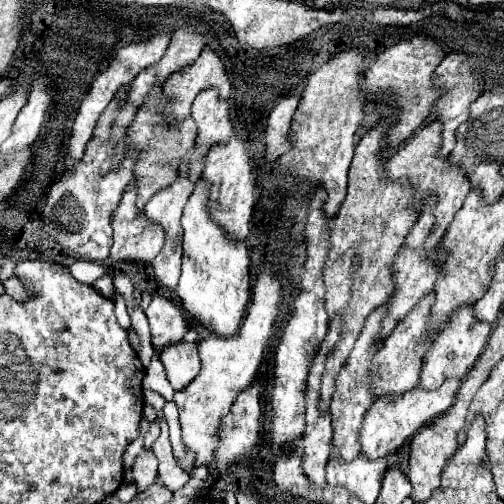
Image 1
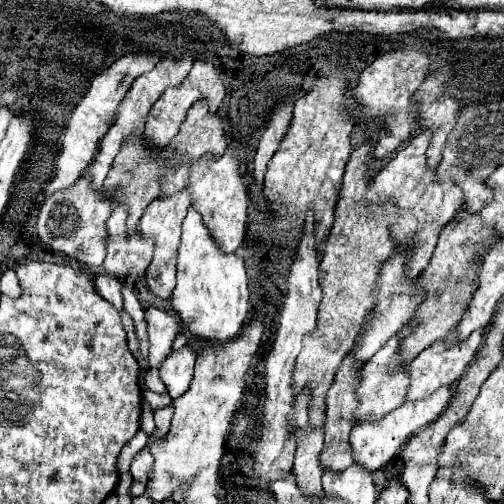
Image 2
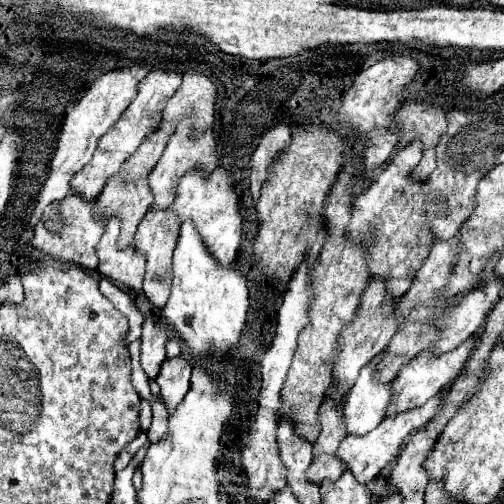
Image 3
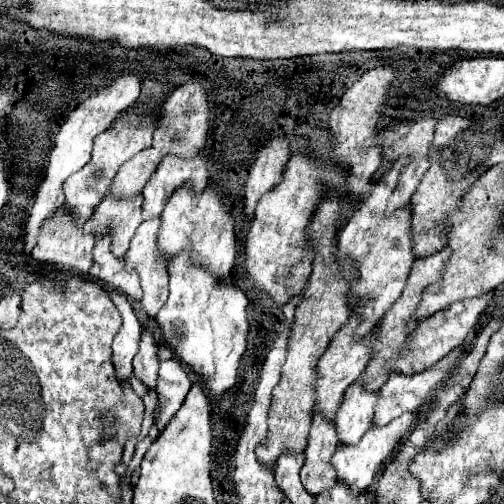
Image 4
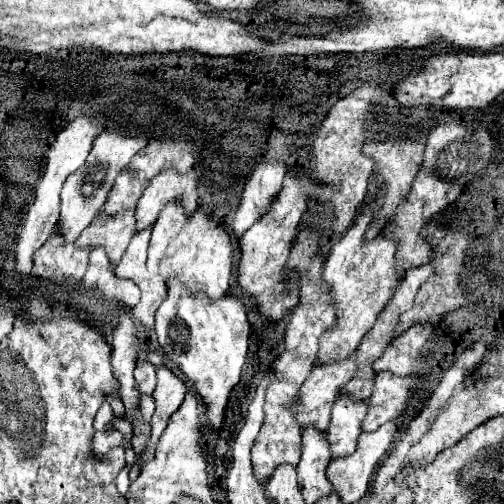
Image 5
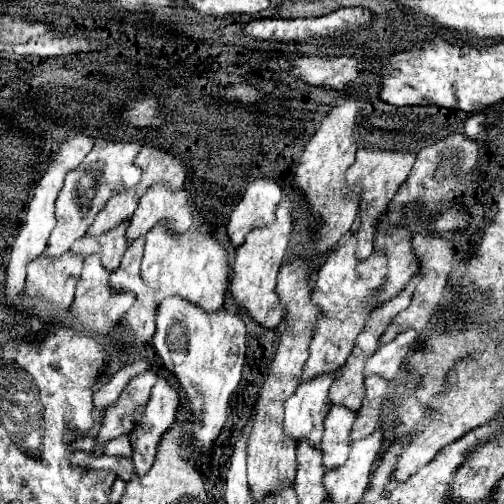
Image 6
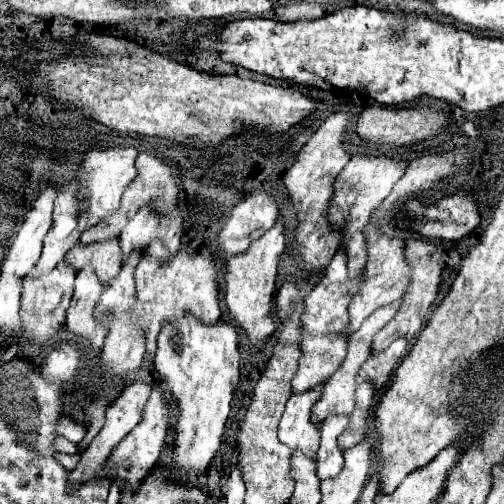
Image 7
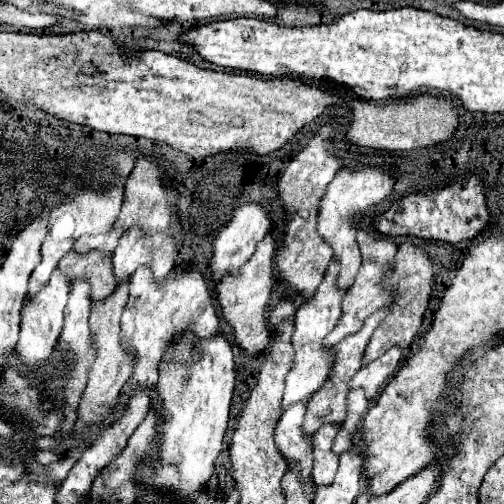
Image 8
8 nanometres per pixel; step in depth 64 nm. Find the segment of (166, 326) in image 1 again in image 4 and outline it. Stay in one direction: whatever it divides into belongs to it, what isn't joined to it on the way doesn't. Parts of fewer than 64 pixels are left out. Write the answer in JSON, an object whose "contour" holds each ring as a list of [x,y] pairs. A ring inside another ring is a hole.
{"contour":[[[146,328],[142,332],[142,340],[140,340],[140,350],[134,358],[134,374],[148,386],[154,388],[156,386],[156,376],[158,376],[158,340],[156,336]]]}

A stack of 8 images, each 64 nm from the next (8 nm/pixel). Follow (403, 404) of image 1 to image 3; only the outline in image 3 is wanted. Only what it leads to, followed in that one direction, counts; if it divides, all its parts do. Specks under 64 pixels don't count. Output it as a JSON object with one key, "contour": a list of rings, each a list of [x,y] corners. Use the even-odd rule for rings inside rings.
{"contour":[[[436,394],[434,398],[430,398],[424,406],[420,408],[412,408],[412,410],[404,410],[392,418],[386,418],[382,424],[378,424],[372,432],[368,434],[362,434],[362,436],[346,436],[338,448],[338,456],[348,464],[348,470],[356,476],[358,482],[366,484],[370,482],[374,476],[378,476],[392,460],[396,460],[396,456],[400,454],[404,442],[406,442],[406,436],[410,436],[412,432],[424,428],[424,424],[428,424],[432,420],[432,416],[436,416],[436,412],[440,410],[442,406],[442,394]]]}

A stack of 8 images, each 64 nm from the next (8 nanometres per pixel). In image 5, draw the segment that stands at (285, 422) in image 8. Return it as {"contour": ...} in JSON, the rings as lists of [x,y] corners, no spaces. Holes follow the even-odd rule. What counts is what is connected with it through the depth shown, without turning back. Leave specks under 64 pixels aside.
{"contour":[[[356,352],[334,364],[316,364],[298,394],[296,418],[300,424],[326,430],[332,418],[332,406],[340,390],[356,376]]]}

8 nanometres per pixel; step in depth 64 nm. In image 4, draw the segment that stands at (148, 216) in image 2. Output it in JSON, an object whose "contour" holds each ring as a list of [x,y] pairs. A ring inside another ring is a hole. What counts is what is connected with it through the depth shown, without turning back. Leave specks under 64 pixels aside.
{"contour":[[[160,216],[142,222],[126,252],[128,268],[136,268],[140,272],[144,290],[142,310],[148,314],[148,318],[154,318],[168,298],[168,262],[166,256],[158,252],[156,242],[160,222]]]}

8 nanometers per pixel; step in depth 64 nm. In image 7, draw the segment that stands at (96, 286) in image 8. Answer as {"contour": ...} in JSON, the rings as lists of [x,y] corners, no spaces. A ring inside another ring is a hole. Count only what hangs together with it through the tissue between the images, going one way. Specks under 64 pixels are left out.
{"contour":[[[114,236],[110,240],[104,240],[100,244],[76,244],[68,250],[66,260],[76,266],[78,270],[84,268],[84,264],[92,264],[96,268],[96,274],[100,276],[102,284],[108,284],[116,272],[122,266],[122,250],[120,250],[120,238]]]}

